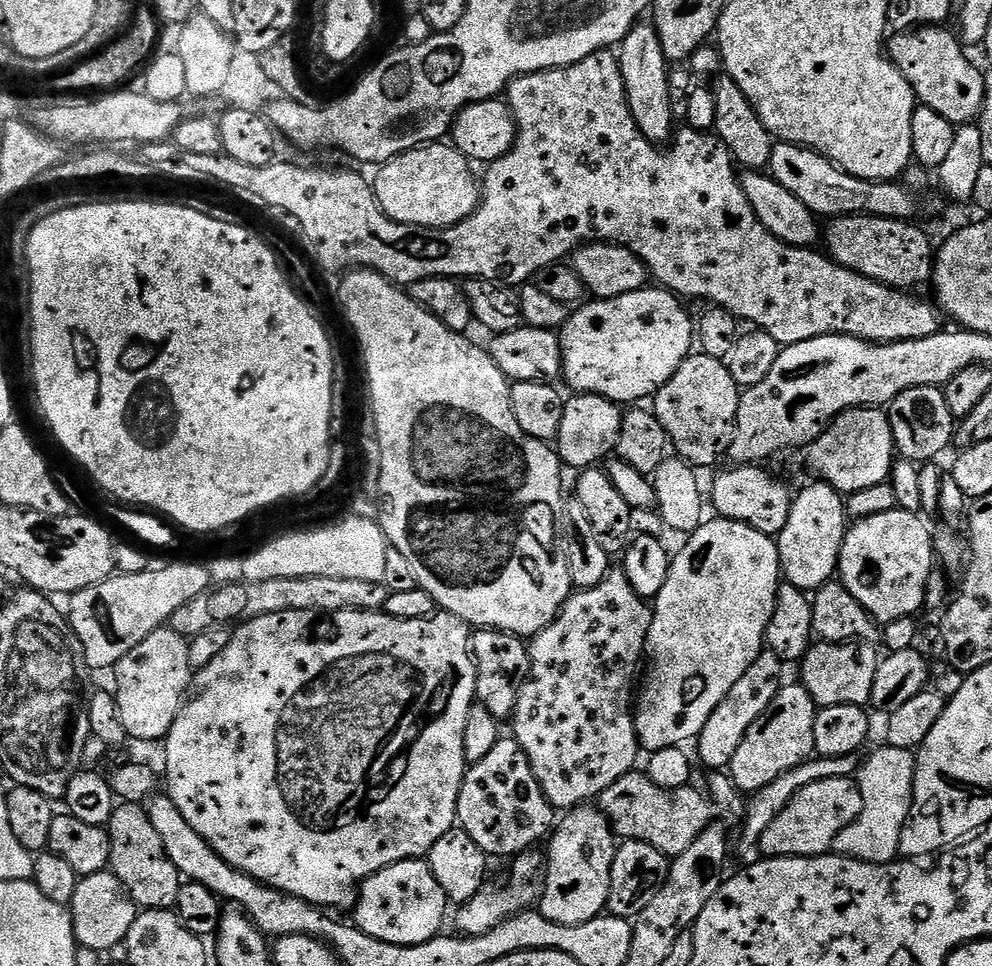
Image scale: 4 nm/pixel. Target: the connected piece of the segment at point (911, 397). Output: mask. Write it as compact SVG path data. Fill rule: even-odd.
M918 386L898 394L892 403L887 405L890 430L894 434L896 451L903 459L925 462L940 456L952 444L952 436L957 435L957 421L946 406L946 398L940 388Z

